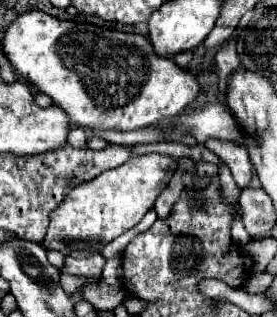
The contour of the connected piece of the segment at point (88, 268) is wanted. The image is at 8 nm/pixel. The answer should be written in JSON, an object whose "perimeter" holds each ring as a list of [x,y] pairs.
{"perimeter":[[[99,253],[87,257],[87,259],[73,259],[73,257],[69,257],[69,259],[67,259],[67,265],[63,267],[63,271],[73,273],[73,275],[99,277],[101,271],[103,271],[103,265],[105,265],[105,259],[103,259],[103,255],[99,255]]]}

